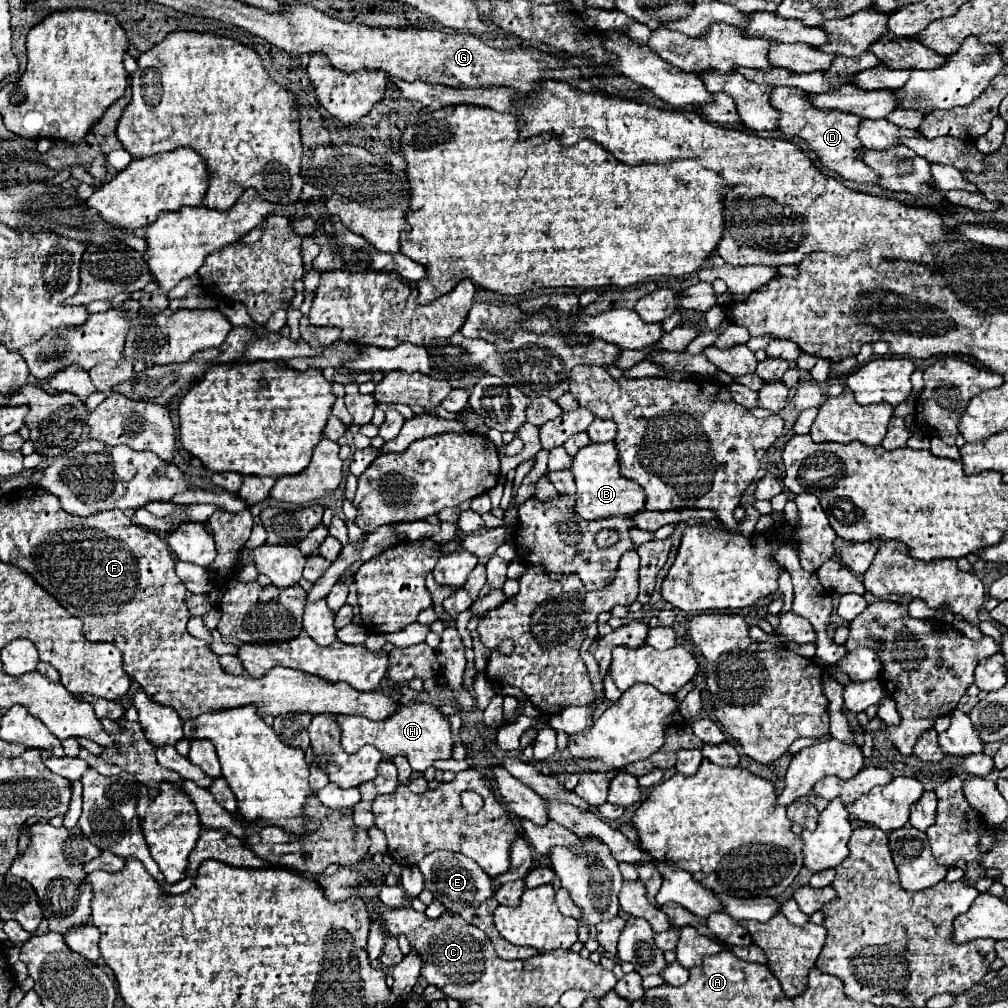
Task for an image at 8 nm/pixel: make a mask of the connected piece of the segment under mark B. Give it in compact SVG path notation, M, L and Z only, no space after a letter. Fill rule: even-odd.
M614 442L588 444L574 456L574 464L570 470L578 486L576 512L584 520L600 520L600 518L612 518L612 516L624 516L624 514L634 516L644 510L646 494L634 480L626 480L620 474L618 448Z

